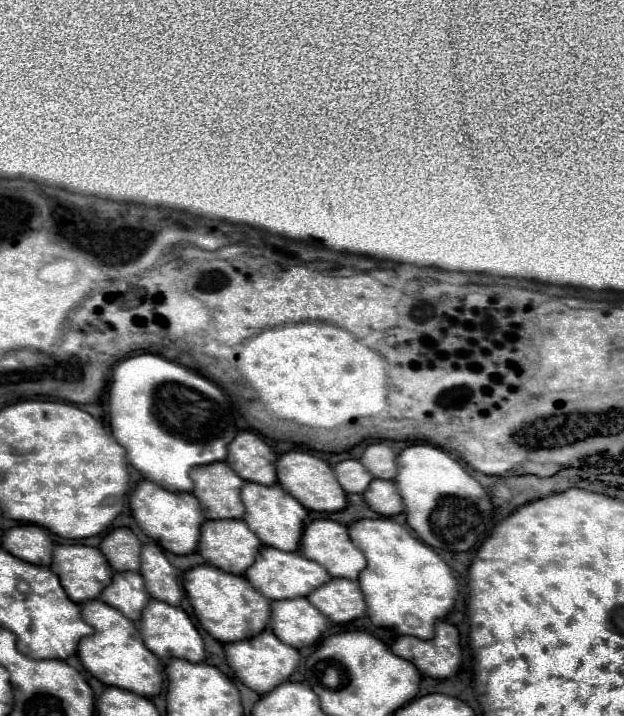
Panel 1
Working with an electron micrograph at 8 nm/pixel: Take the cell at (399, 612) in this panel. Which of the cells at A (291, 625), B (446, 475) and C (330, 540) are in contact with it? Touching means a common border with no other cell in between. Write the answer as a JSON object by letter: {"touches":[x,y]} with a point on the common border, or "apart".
{"A":"apart","B":{"touches":[421,538]},"C":{"touches":[360,550]}}

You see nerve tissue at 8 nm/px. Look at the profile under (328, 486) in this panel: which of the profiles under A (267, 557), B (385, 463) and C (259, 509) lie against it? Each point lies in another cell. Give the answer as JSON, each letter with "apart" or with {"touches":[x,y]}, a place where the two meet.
{"A":"apart","B":"apart","C":{"touches":[293,496]}}

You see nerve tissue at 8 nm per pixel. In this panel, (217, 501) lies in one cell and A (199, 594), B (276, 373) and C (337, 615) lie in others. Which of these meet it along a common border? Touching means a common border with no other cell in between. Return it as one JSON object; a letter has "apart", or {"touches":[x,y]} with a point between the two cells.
{"A":"apart","B":"apart","C":"apart"}

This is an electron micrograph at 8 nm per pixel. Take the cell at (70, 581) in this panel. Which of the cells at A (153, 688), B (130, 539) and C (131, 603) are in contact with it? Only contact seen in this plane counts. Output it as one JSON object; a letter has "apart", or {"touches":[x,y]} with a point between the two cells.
{"A":{"touches":[89,599]},"B":{"touches":[106,558]},"C":{"touches":[108,585]}}

